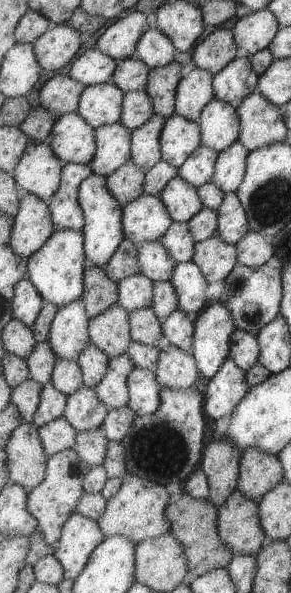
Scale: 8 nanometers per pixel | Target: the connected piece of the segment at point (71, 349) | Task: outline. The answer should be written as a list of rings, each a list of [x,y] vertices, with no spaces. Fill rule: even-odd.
[[[84,299],[60,307],[49,336],[60,359],[78,360],[82,352],[92,344],[89,333],[91,320]]]

